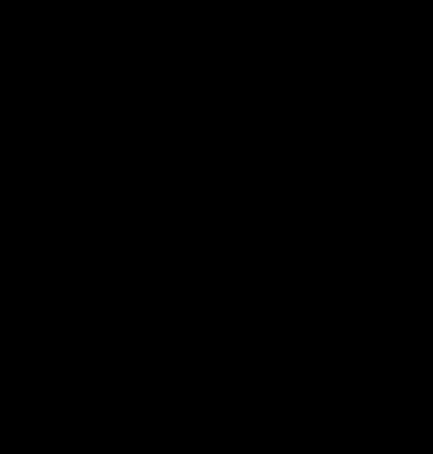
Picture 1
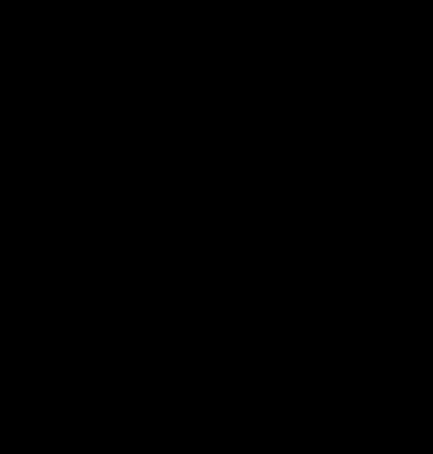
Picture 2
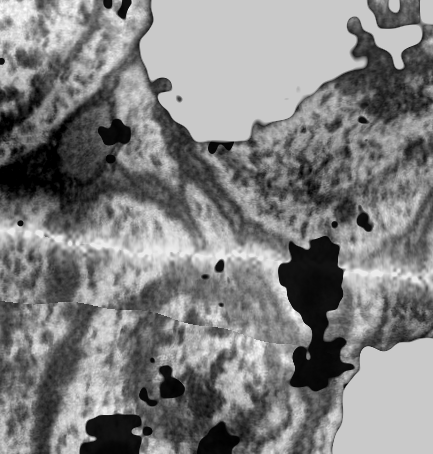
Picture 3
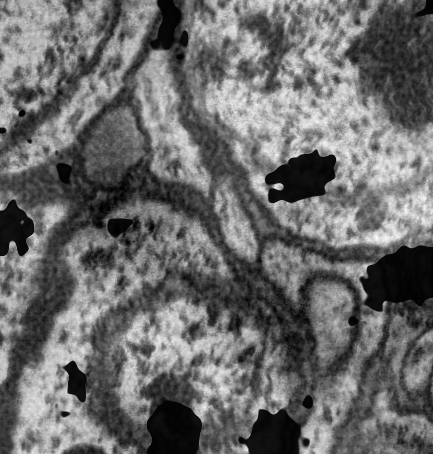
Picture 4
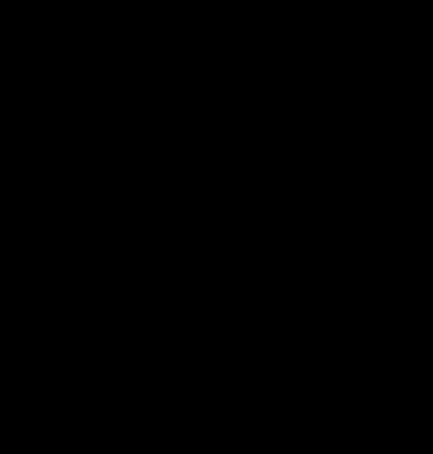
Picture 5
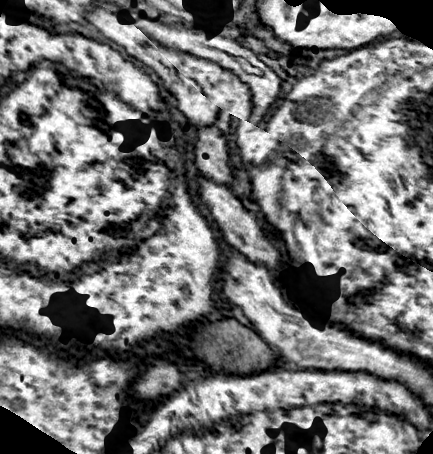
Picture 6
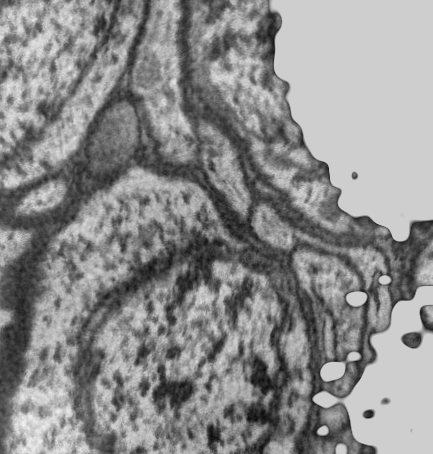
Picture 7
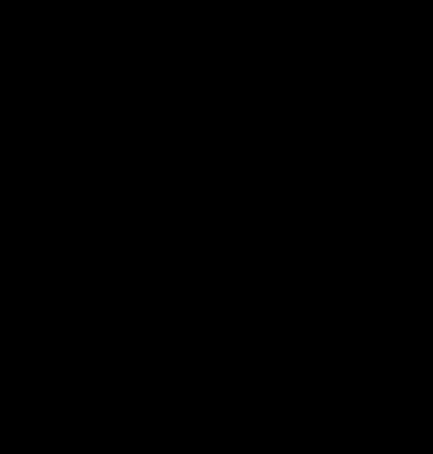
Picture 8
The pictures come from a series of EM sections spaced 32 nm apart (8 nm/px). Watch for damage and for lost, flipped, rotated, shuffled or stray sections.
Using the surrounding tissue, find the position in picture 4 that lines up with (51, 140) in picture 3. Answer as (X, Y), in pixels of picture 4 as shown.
(74, 141)

